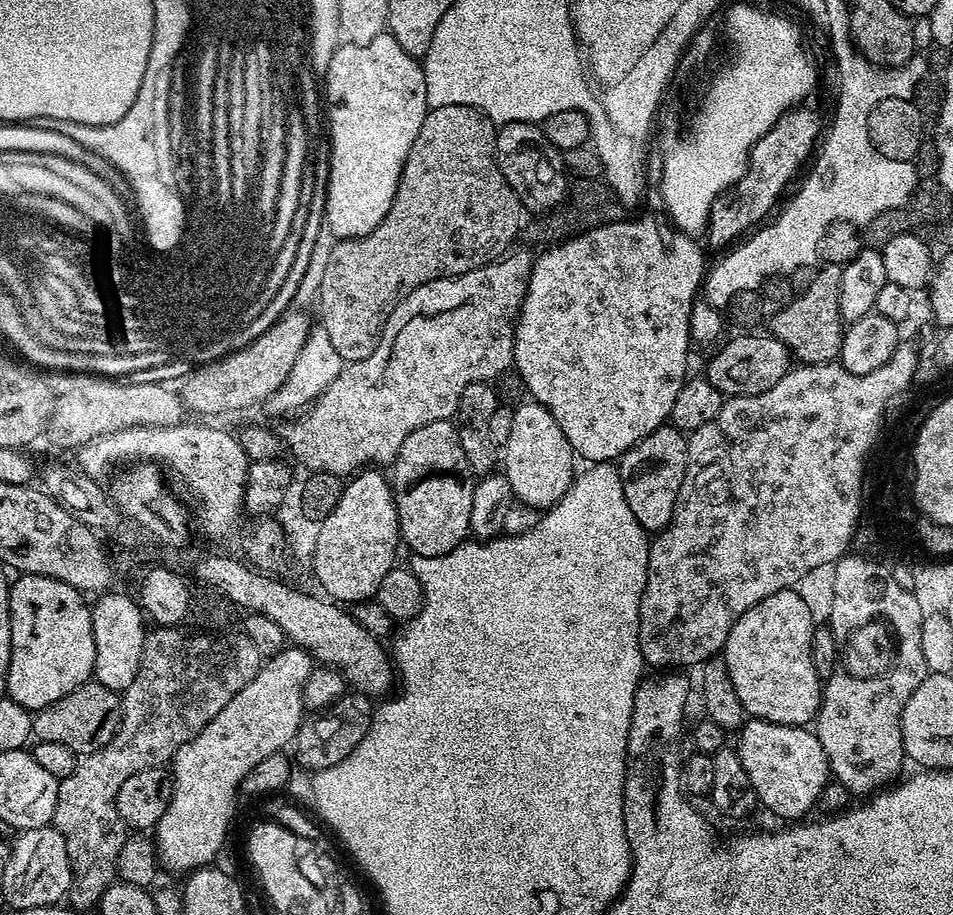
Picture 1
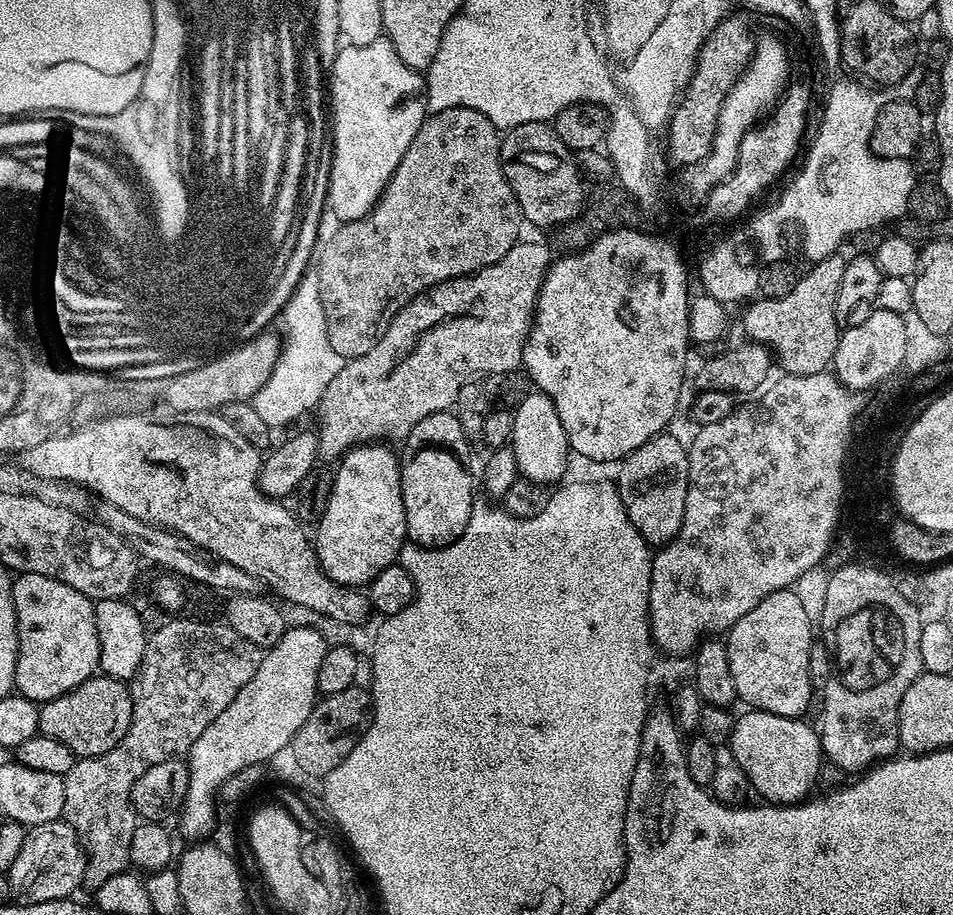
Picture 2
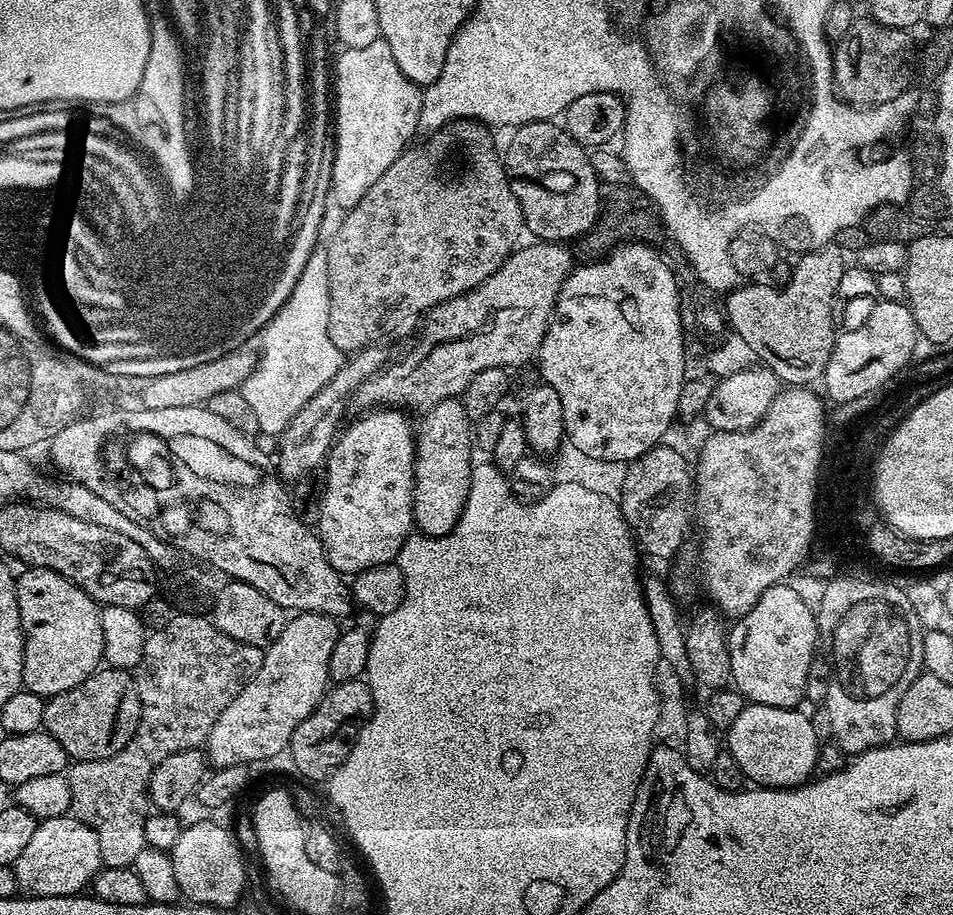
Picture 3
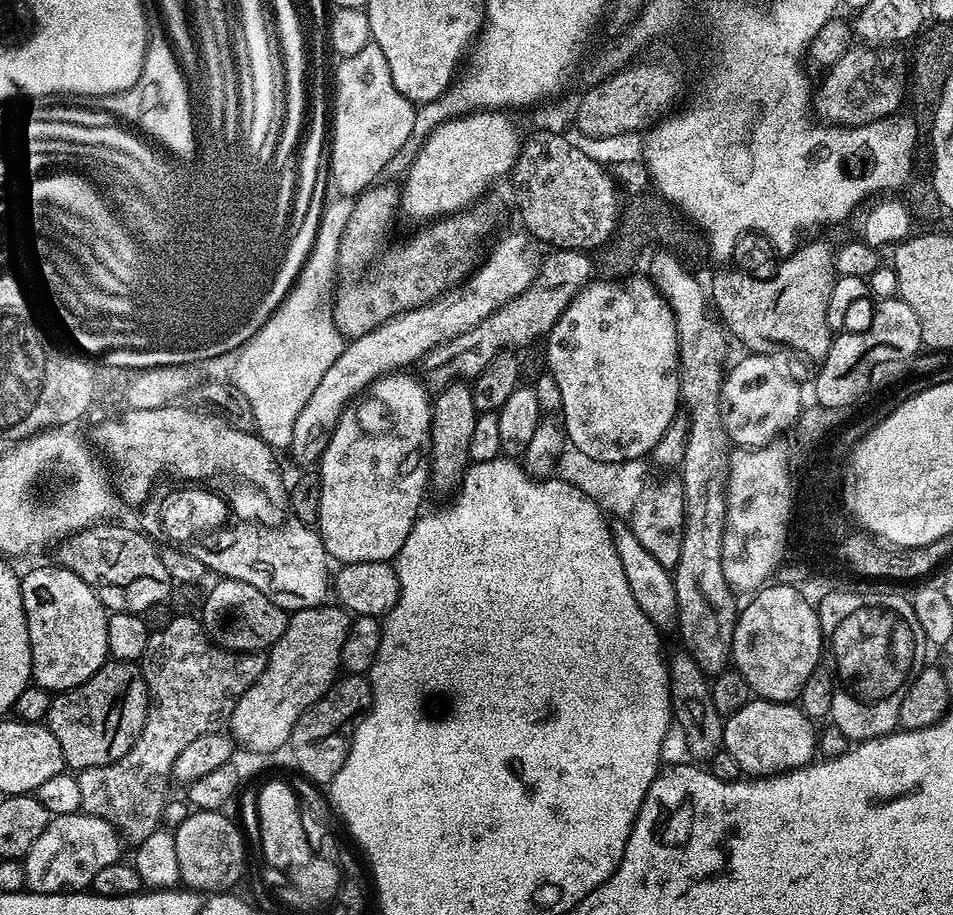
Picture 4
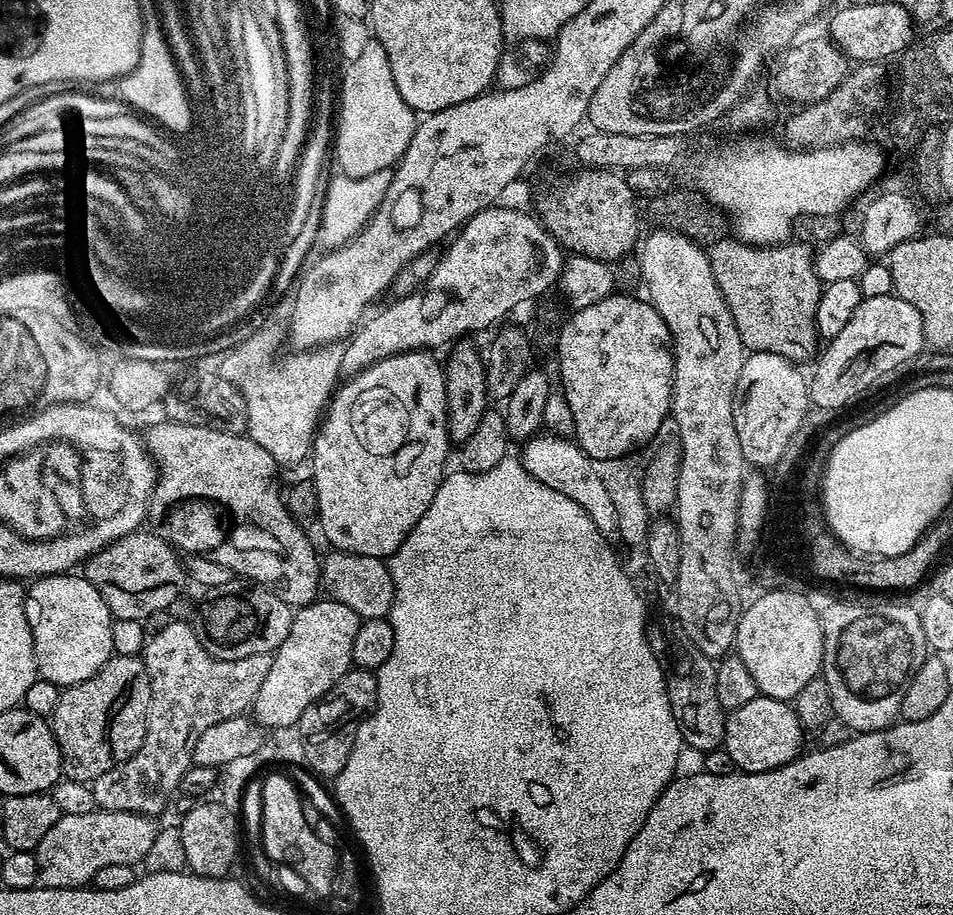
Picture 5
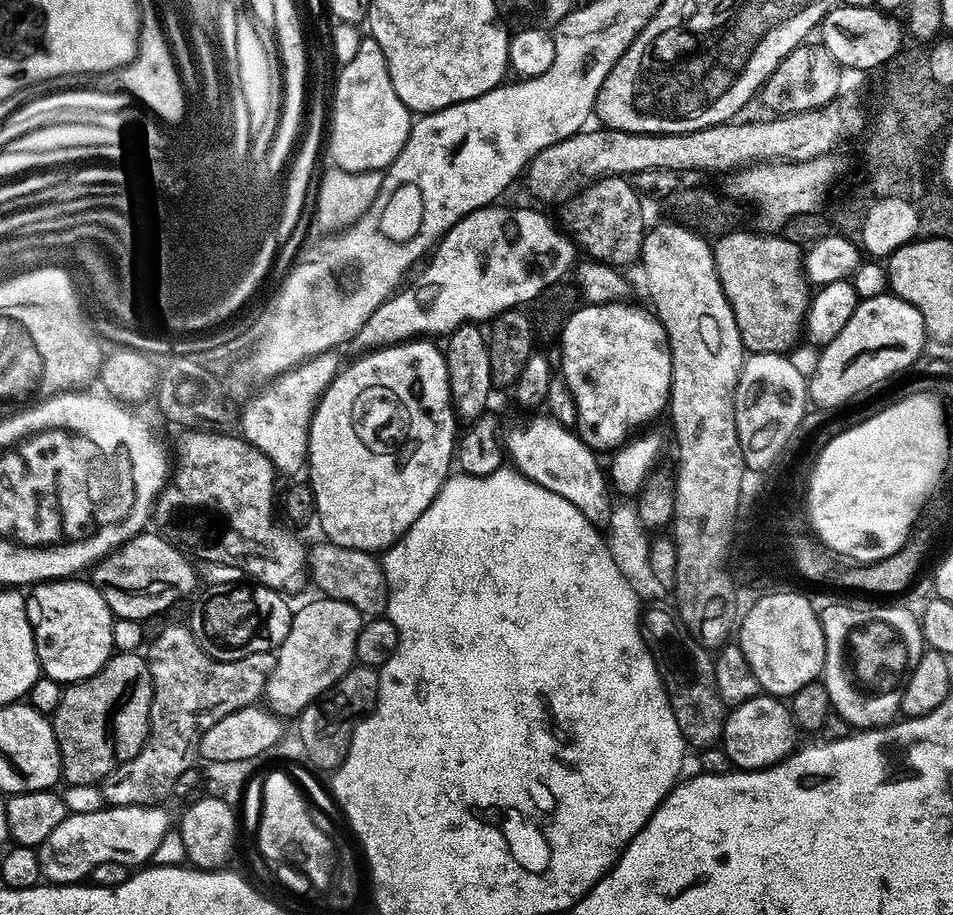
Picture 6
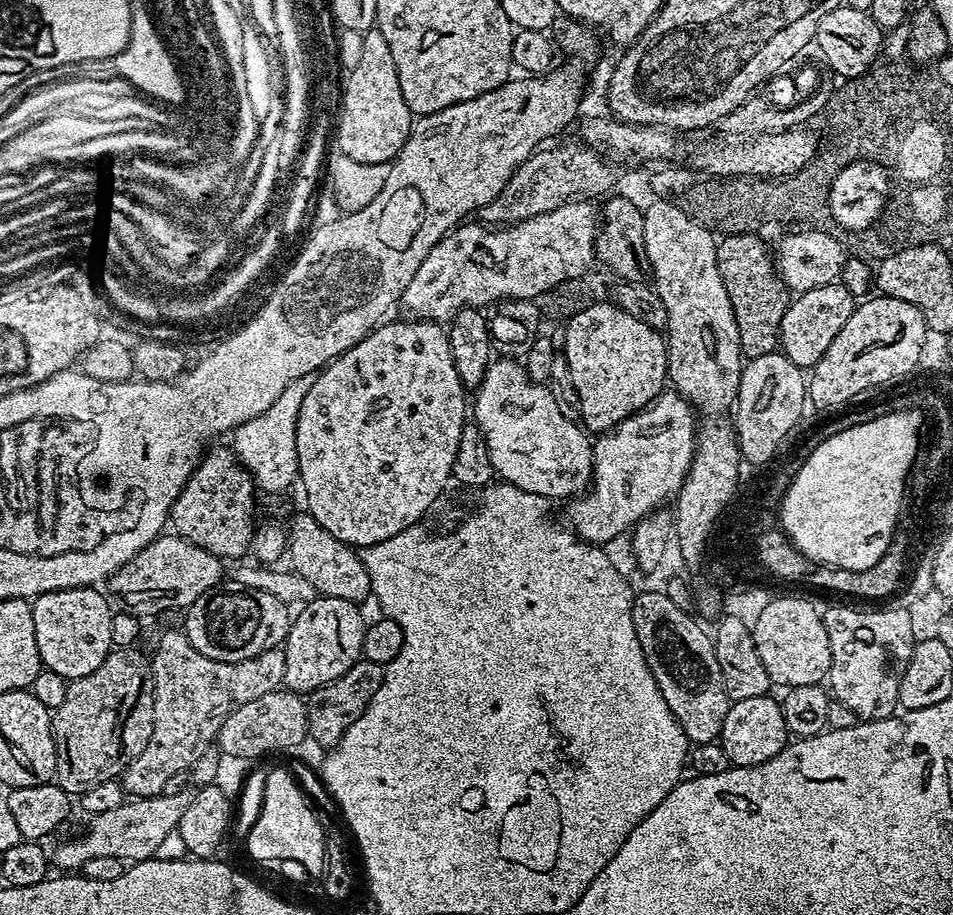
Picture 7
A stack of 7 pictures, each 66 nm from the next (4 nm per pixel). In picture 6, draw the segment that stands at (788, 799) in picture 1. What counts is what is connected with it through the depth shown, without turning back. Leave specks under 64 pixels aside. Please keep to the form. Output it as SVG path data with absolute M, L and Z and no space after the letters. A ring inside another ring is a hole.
M761 694L735 705L727 713L722 747L737 769L755 770L785 760L797 747L796 736L798 737L798 729L792 721L789 705L783 699Z

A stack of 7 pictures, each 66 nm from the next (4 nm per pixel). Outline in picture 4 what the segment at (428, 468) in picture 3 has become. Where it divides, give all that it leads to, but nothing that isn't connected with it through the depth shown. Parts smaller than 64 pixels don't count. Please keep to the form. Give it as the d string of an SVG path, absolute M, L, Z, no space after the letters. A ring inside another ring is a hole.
M456 382L460 384L448 384L440 393L435 393L434 399L432 401L432 439L430 441L430 484L433 489L437 488L440 492L451 493L453 489L459 485L461 478L464 477L464 469L468 467L470 461L468 459L468 447L470 446L470 437L474 435L474 422L478 415L476 407L474 406L474 398L472 397L471 387L464 382Z

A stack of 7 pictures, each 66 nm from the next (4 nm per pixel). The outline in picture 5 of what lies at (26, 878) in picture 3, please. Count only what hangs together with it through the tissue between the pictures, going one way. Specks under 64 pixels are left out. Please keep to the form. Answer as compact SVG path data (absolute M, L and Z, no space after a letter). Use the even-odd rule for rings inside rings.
M94 810L84 815L61 815L36 848L40 884L45 888L85 887L105 866L137 865L149 852L159 825L143 813Z

